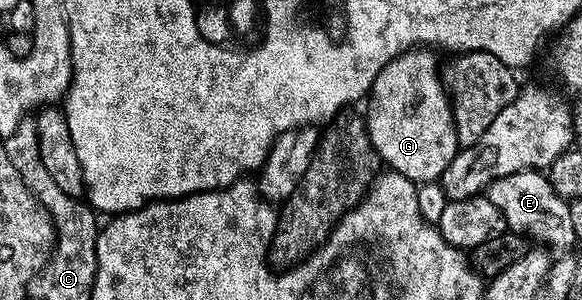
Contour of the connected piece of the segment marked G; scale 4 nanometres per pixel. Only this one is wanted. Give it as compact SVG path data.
M414 47L391 59L391 63L387 63L387 67L383 67L379 75L375 75L375 83L367 94L369 106L363 110L365 130L377 156L392 172L403 175L414 183L440 181L451 159L455 159L459 150L450 95L442 80L439 65L437 69L437 57L433 53L436 52L429 47Z

